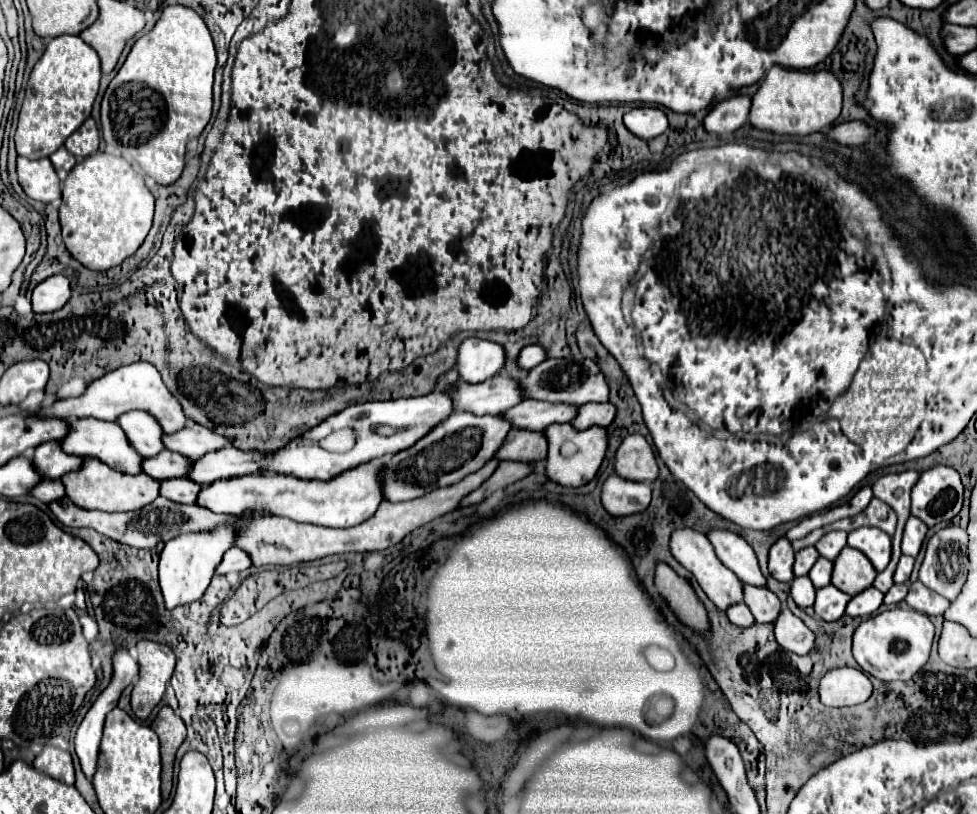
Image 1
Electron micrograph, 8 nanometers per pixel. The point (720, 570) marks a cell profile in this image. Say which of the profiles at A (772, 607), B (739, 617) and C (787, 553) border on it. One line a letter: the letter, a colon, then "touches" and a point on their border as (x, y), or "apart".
A: touches (742, 593)
B: touches (734, 604)
C: apart

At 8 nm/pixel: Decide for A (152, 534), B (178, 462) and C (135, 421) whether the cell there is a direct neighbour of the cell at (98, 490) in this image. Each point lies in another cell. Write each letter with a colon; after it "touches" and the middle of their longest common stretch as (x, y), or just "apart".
A: touches (108, 511)
B: touches (151, 476)
C: apart

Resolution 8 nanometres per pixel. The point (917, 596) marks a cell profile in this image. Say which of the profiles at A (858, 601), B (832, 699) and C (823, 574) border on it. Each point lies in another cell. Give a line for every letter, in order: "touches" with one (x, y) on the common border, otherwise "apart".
A: apart
B: apart
C: apart

